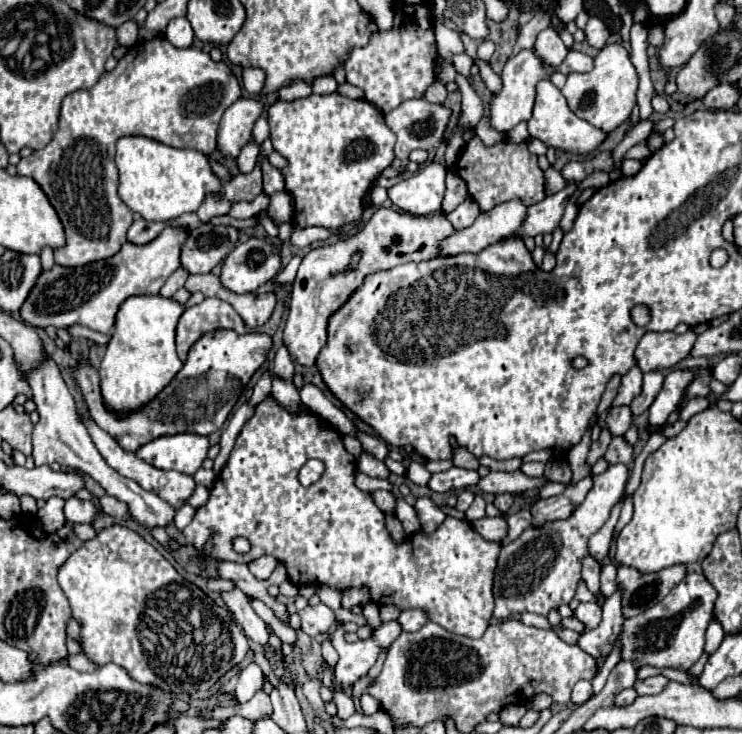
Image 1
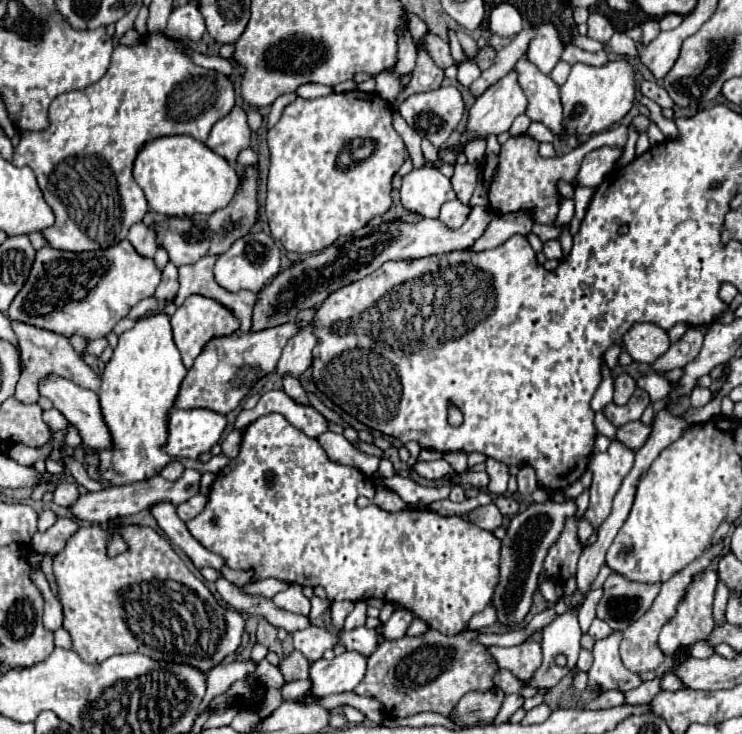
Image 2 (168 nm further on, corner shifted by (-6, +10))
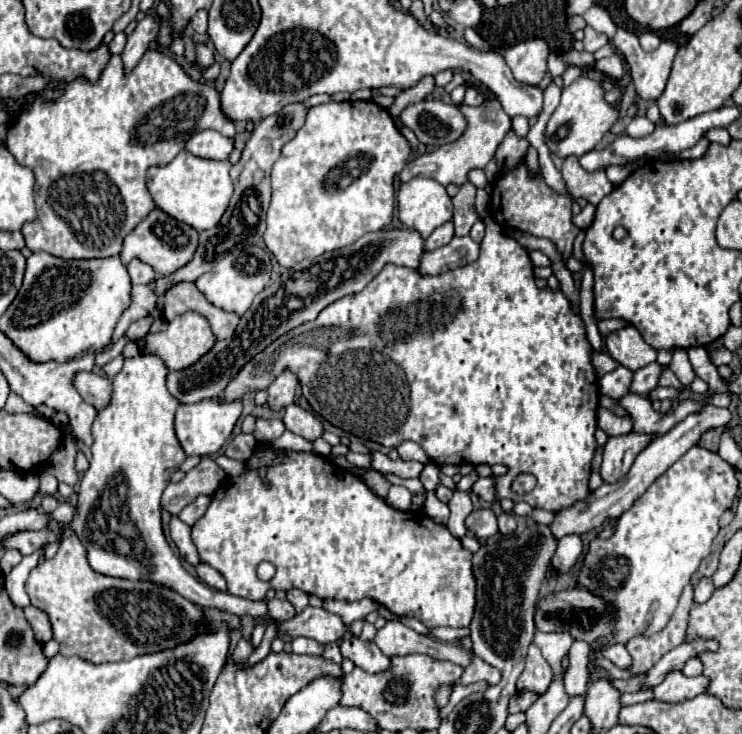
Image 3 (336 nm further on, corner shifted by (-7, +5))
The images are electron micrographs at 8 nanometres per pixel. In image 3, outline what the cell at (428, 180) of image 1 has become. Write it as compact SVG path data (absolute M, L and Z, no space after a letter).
M415 177L399 189L399 219L403 225L429 237L433 229L451 221L453 203L445 187L433 179Z

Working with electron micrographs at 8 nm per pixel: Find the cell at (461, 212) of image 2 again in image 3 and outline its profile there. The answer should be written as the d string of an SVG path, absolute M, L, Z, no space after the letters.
M447 221L447 223L443 223L441 227L437 227L437 229L433 231L433 235L427 237L425 249L427 249L427 251L433 251L433 249L437 249L437 247L443 247L443 245L447 245L453 237L455 237L455 225L453 225L453 221Z

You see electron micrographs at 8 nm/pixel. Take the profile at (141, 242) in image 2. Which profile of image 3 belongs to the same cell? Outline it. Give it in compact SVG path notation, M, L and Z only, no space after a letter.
M133 259L127 269L129 269L129 275L131 275L133 283L149 283L151 279L155 279L153 267L147 265L147 263L143 263L141 259Z

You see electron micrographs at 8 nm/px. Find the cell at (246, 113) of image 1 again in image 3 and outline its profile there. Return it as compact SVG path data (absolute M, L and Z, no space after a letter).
M207 129L207 131L195 133L195 135L185 143L185 149L187 149L189 153L193 153L195 157L225 161L225 159L229 159L231 151L235 149L235 139L229 139L229 137L221 135L219 131Z

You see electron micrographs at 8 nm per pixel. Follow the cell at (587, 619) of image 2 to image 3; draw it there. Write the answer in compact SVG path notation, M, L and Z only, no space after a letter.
M577 639L569 649L569 669L565 673L565 691L569 697L585 695L589 685L589 665L587 653L591 645L583 639Z

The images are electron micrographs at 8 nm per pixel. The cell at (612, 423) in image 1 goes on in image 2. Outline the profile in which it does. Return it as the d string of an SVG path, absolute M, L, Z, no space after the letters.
M620 374L614 378L614 404L624 406L632 392L636 390L636 380L628 374Z

